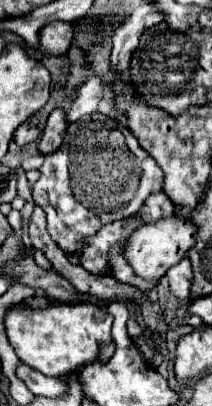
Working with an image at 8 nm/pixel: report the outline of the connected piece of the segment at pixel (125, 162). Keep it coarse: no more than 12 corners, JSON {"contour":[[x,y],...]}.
{"contour":[[115,118],[69,124],[33,200],[65,254],[161,192]]}

